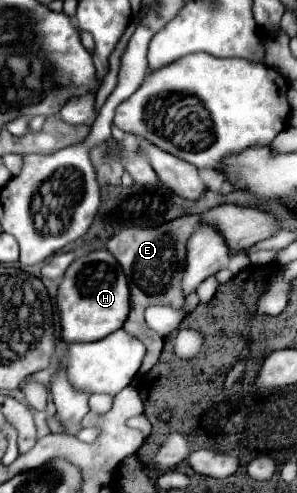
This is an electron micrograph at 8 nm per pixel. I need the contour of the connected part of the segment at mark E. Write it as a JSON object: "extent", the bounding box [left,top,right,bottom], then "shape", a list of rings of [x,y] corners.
{"extent":[107,216,199,354],"shape":[[[185,216],[173,222],[167,222],[159,228],[125,228],[107,242],[107,250],[111,250],[111,254],[121,264],[131,292],[131,312],[123,324],[123,330],[143,340],[143,344],[147,346],[147,354],[161,354],[163,338],[147,326],[143,316],[145,308],[153,304],[179,308],[183,304],[185,296],[179,288],[179,282],[185,268],[185,242],[195,232],[197,226],[199,226],[197,216]]]}

